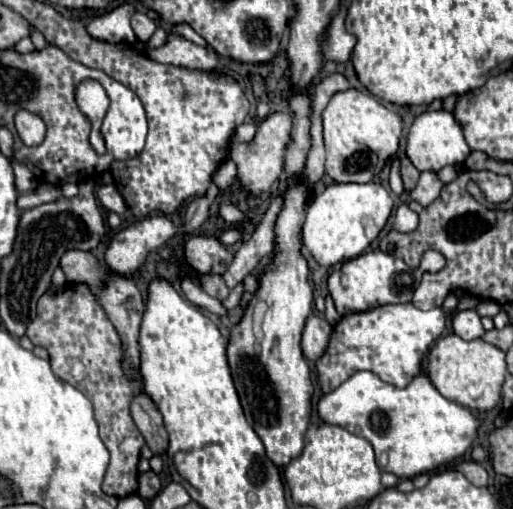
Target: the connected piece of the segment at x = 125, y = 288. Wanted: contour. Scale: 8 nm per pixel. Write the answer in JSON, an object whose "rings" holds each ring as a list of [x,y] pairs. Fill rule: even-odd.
{"rings":[[[66,251],[64,257],[60,259],[60,267],[68,279],[68,283],[88,283],[90,289],[98,295],[100,305],[104,307],[108,319],[112,321],[112,325],[116,327],[118,335],[122,337],[124,343],[124,369],[128,377],[140,377],[140,347],[138,347],[138,331],[140,331],[140,321],[142,321],[142,313],[144,313],[144,299],[138,291],[138,287],[134,285],[132,279],[126,277],[118,277],[118,275],[110,275],[106,267],[102,267],[98,263],[98,259],[92,253],[86,251]]]}

